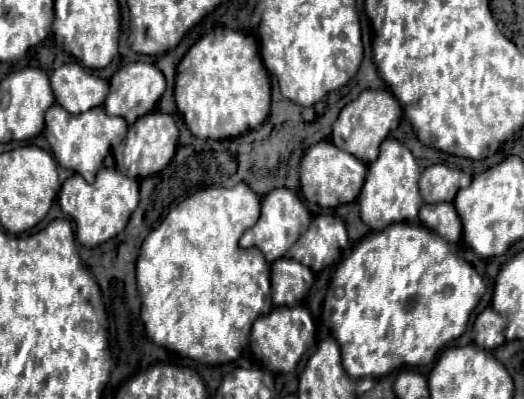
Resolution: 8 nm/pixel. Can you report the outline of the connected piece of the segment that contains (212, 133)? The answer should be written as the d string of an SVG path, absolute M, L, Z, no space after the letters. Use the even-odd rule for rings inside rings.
M225 27L201 37L177 67L175 103L199 139L239 137L257 129L267 119L271 103L271 81L259 57L257 38Z

